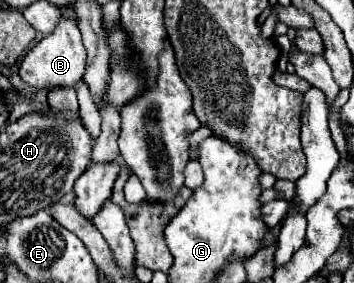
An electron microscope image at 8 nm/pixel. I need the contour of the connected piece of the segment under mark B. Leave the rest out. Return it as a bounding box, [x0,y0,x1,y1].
[18,19,86,89]

